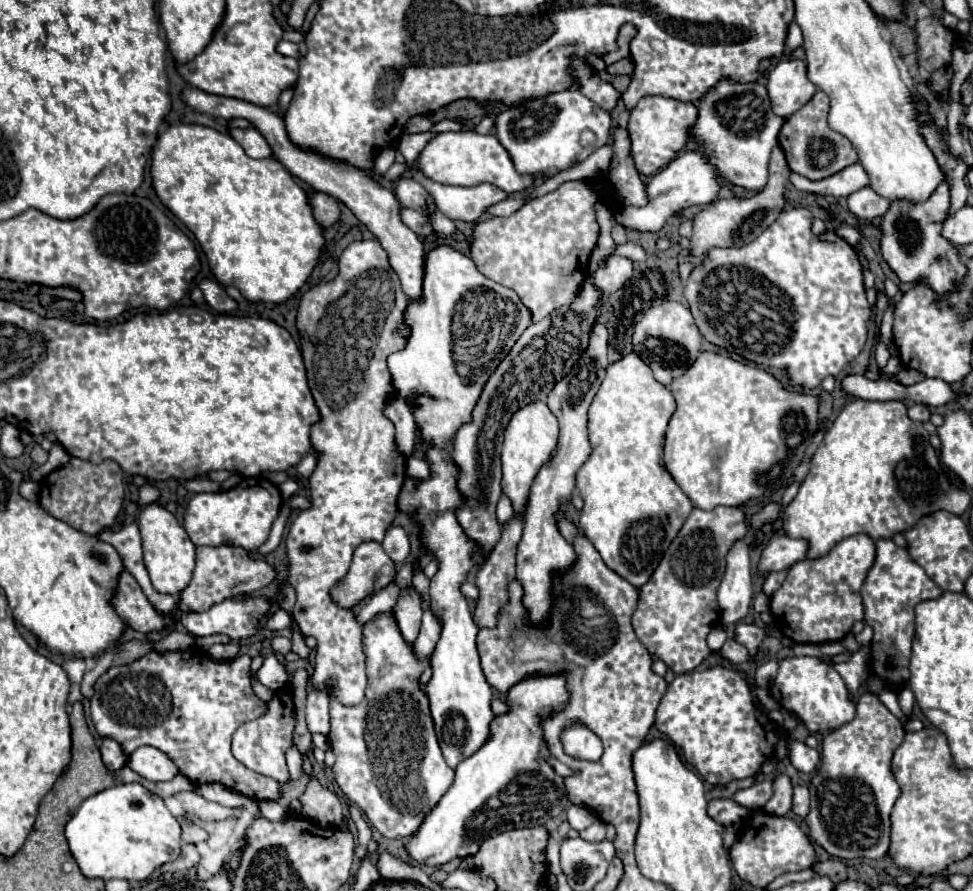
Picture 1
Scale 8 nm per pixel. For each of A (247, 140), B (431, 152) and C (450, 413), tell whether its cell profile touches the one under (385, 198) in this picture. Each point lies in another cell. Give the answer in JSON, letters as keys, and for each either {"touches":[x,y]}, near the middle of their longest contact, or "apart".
{"A":{"touches":[265,139]},"B":"apart","C":{"touches":[422,279]}}

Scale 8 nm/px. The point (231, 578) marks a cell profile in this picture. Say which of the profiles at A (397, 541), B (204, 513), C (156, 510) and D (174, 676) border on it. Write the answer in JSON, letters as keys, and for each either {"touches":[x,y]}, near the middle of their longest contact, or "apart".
{"A":"apart","B":{"touches":[228,544]},"C":{"touches":[192,572]},"D":"apart"}

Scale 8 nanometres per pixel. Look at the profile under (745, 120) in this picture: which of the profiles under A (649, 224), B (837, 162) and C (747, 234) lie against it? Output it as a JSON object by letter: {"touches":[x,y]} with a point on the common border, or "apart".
{"A":{"touches":[709,162]},"B":{"touches":[779,132]},"C":{"touches":[768,172]}}

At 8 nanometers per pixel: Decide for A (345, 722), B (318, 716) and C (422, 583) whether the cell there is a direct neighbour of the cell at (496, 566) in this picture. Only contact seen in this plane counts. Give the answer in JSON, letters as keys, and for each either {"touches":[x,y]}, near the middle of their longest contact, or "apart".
{"A":"apart","B":"apart","C":"apart"}

